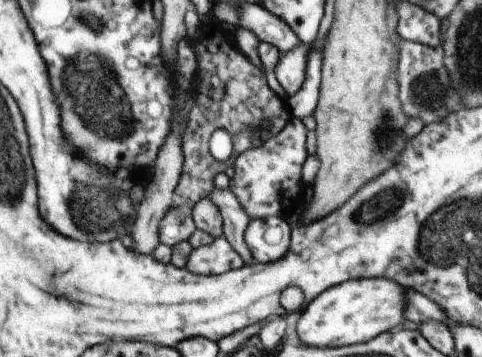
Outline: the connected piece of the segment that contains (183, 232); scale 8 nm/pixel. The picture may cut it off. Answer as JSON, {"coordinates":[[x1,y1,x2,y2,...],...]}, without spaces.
{"coordinates":[[171,206,164,214,159,227,159,240,172,247,174,244,187,241,195,230,190,208]]}

